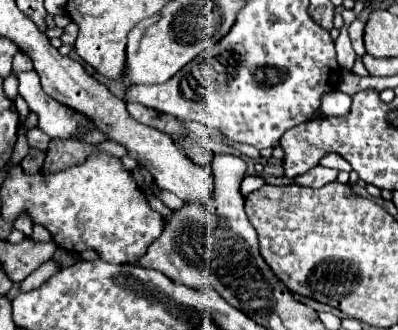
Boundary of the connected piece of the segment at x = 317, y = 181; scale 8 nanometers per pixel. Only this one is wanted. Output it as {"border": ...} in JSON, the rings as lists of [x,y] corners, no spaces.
{"border":[[[322,165],[310,169],[308,173],[304,173],[302,177],[296,177],[296,183],[302,187],[312,187],[312,189],[320,189],[332,181],[336,181],[338,171],[336,169],[326,169]]]}

